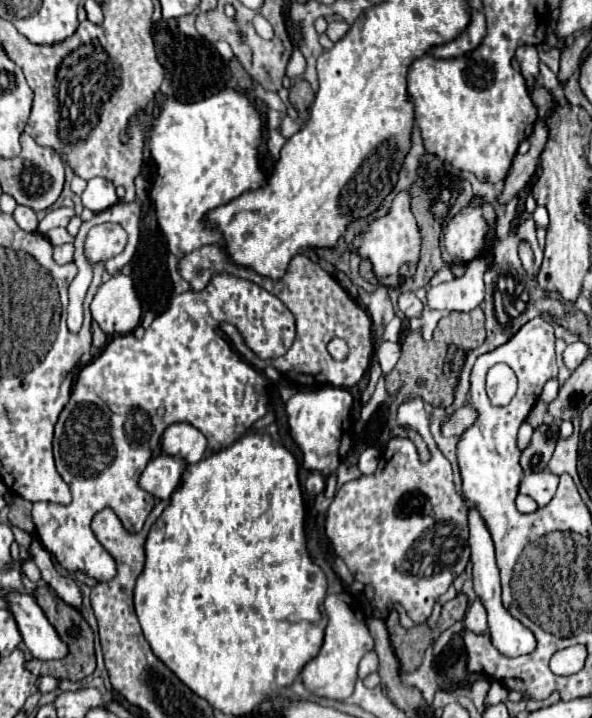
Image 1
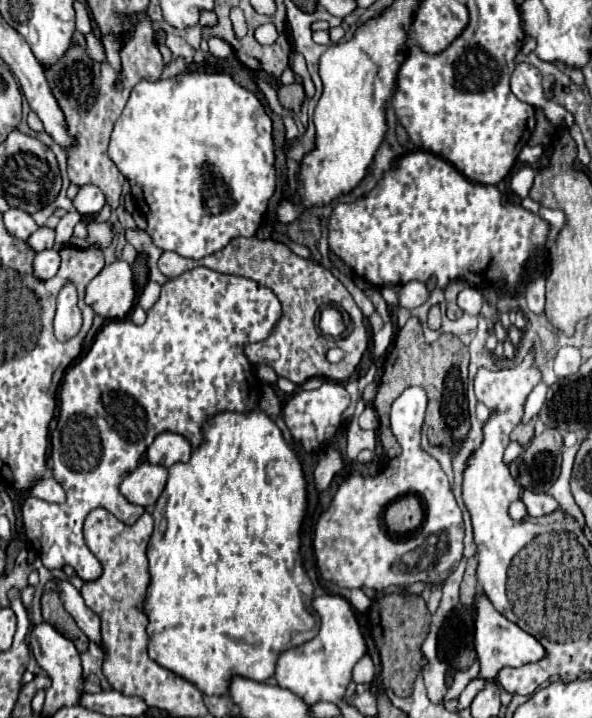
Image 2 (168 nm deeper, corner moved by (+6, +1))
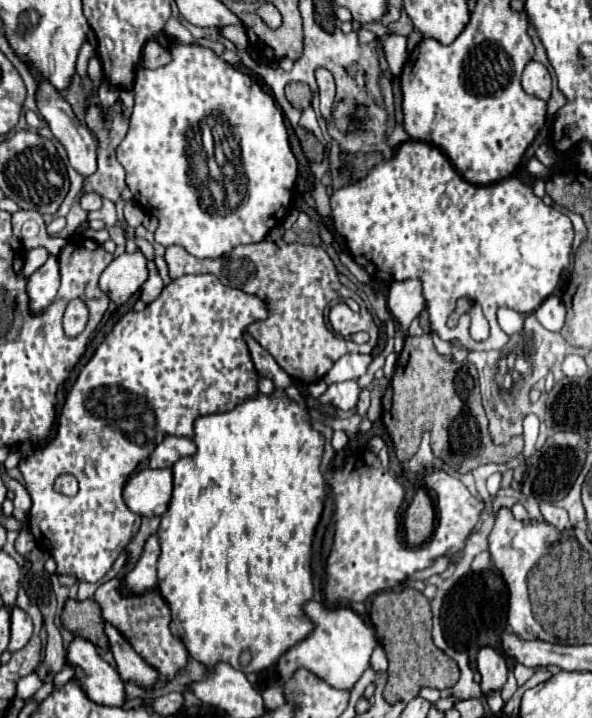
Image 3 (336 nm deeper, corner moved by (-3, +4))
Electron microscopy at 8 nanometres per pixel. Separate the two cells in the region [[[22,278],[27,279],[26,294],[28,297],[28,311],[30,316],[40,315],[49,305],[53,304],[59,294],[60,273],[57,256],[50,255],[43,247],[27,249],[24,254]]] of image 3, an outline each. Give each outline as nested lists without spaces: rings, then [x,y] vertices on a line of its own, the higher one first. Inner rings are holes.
[[[43,247],[27,249],[26,254],[24,254],[23,270],[21,271],[22,278],[31,277],[35,271],[45,265],[49,257],[49,252]]]
[[[50,255],[45,265],[28,277],[26,294],[30,316],[40,315],[53,304],[59,294],[60,273],[57,256]]]

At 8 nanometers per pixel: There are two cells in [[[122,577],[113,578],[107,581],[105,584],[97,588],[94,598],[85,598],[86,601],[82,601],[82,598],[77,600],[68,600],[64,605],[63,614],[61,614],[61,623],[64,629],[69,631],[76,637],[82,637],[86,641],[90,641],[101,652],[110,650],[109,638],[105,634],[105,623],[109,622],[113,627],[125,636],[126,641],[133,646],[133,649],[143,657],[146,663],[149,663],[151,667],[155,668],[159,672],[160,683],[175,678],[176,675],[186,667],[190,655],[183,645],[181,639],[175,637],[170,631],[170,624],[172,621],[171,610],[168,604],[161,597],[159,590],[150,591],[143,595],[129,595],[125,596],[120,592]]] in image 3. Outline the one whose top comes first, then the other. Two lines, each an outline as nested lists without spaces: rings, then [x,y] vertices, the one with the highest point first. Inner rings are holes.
[[[122,577],[113,578],[97,588],[94,601],[101,606],[105,622],[125,636],[126,641],[143,657],[146,663],[159,672],[160,683],[175,678],[186,667],[190,655],[181,639],[175,637],[170,631],[172,621],[171,610],[161,597],[159,590],[150,591],[143,595],[125,596],[120,592]]]
[[[94,598],[68,600],[61,614],[64,629],[76,637],[90,641],[101,652],[110,650],[109,638],[105,634],[105,618],[102,616],[101,606]]]

